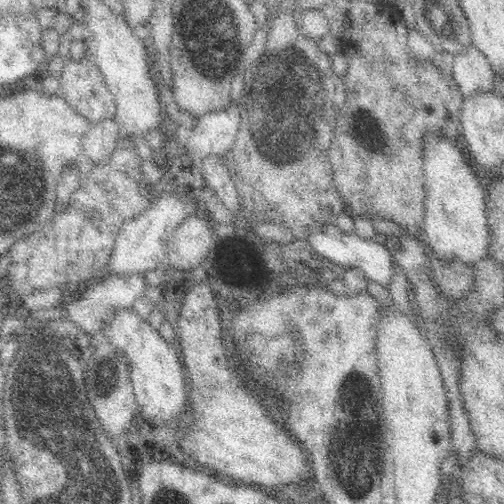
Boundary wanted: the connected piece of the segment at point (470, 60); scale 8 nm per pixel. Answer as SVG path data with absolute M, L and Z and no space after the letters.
M472 40L469 45L453 54L451 76L464 97L476 91L492 89L493 73L484 53L480 51L480 47L474 45Z

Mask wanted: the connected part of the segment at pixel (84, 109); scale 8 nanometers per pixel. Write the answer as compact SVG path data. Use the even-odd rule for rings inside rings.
M87 56L80 62L69 60L64 63L59 83L59 97L72 112L83 116L90 127L104 119L115 118L117 110L113 94L98 67Z

